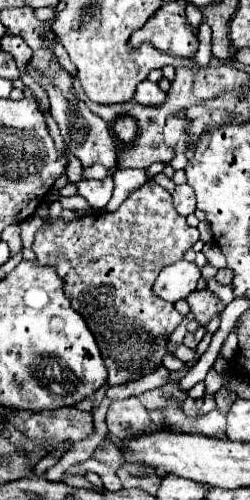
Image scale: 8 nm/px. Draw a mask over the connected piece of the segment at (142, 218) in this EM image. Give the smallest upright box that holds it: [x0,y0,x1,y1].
[32,180,198,386]

